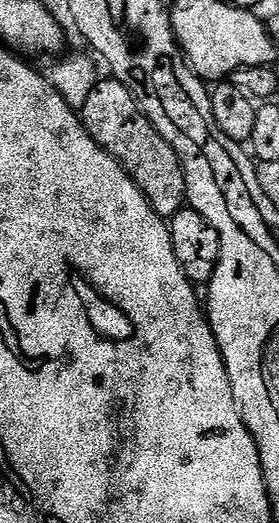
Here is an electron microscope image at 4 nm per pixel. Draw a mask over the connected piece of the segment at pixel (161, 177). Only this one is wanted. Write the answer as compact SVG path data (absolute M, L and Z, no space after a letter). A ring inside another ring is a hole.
M114 77L100 78L89 101L81 109L83 126L99 147L103 147L121 164L137 186L145 193L149 205L159 216L171 220L187 203L187 182L178 153L161 137L135 95Z

